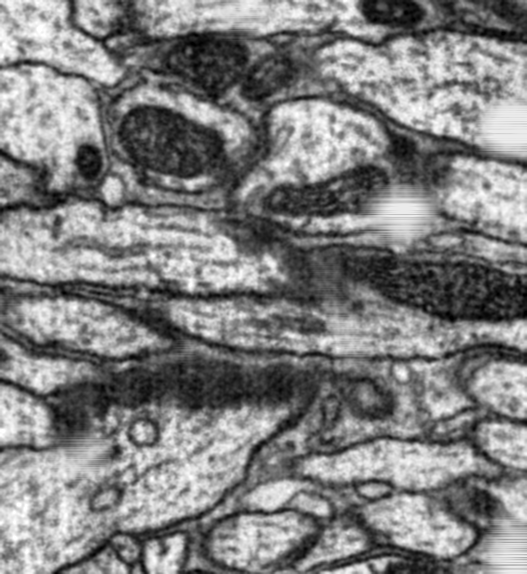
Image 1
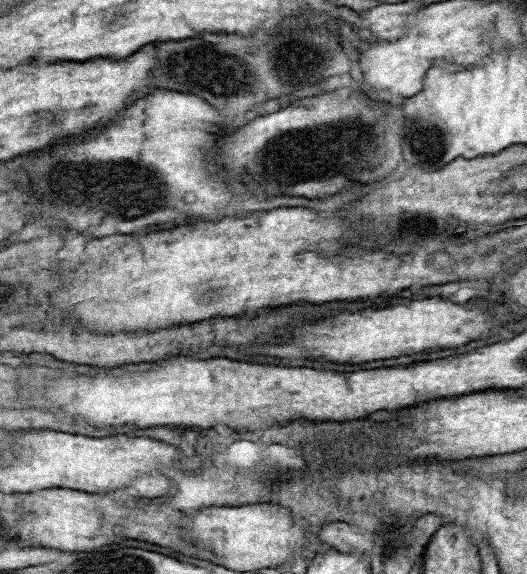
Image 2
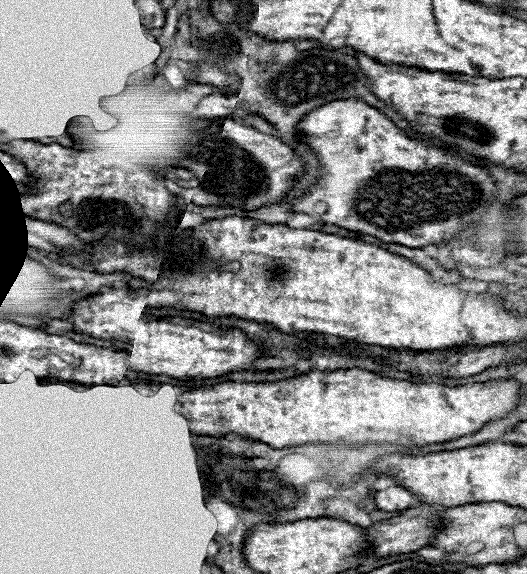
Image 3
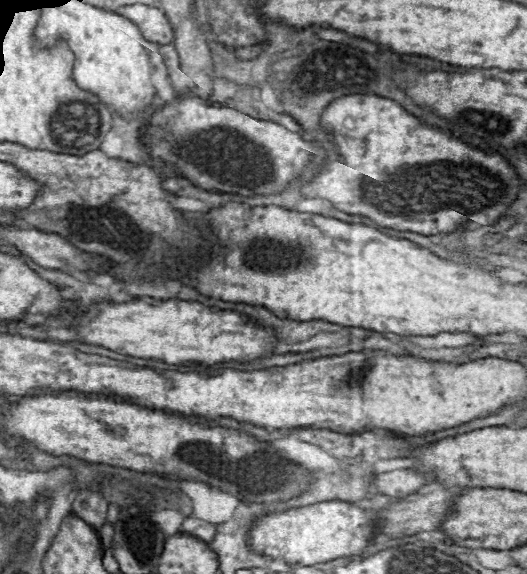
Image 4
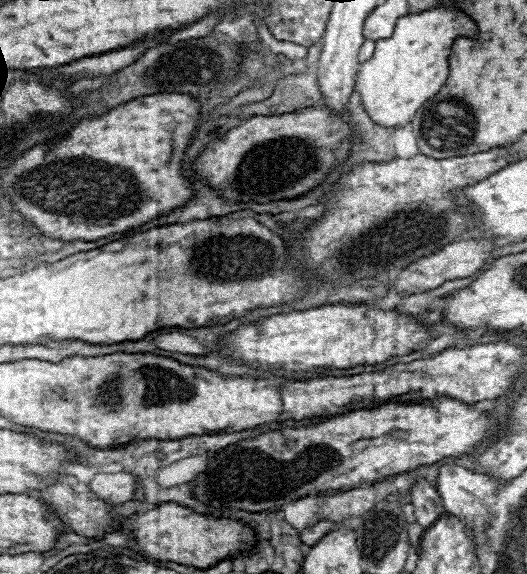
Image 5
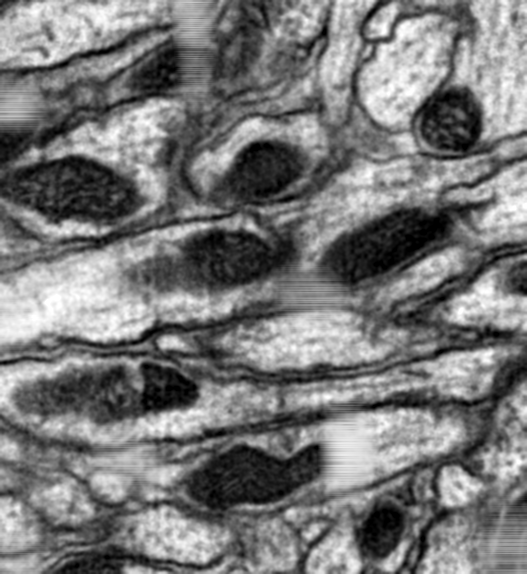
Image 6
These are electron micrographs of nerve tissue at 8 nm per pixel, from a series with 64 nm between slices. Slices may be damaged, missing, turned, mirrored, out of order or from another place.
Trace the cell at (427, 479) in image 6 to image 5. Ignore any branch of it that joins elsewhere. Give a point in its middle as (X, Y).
(428, 508)

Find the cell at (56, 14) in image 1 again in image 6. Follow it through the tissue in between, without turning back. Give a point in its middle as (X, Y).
(395, 84)

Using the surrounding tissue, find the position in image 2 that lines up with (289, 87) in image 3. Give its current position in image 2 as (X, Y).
(222, 77)

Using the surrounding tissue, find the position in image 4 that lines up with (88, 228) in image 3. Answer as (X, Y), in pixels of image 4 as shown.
(77, 236)

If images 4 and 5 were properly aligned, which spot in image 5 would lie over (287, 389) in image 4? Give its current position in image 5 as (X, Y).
(231, 393)

